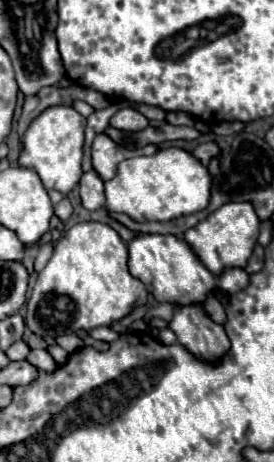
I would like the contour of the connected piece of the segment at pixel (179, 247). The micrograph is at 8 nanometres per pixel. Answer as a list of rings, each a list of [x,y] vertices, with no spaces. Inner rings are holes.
[[[139,234],[127,242],[127,250],[129,272],[139,278],[149,292],[153,292],[157,302],[203,302],[207,294],[215,288],[215,276],[207,270],[207,266],[203,266],[203,262],[189,248],[189,244],[173,234]]]

